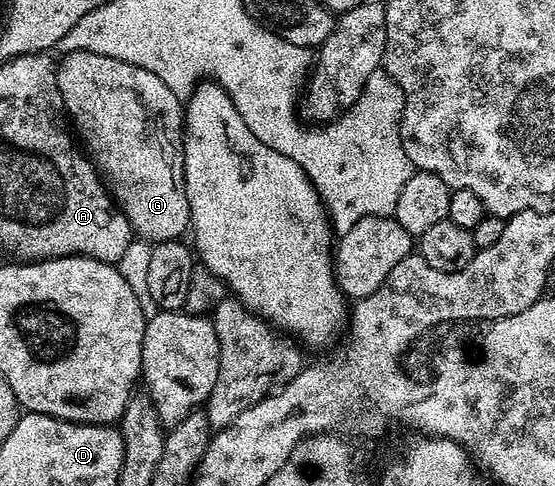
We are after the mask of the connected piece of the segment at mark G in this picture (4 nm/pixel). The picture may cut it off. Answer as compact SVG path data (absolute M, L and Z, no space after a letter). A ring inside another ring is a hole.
M68 52L61 59L58 64L58 85L60 86L62 101L66 107L67 117L72 121L76 132L76 127L78 127L79 133L77 132L77 135L80 137L80 140L80 135L82 135L83 141L81 140L81 143L84 145L84 148L84 143L86 143L87 149L85 148L85 151L88 153L89 159L94 167L98 169L101 179L104 181L110 195L114 198L115 204L118 205L119 210L128 218L130 228L134 232L135 237L147 242L153 242L154 244L185 237L190 227L190 207L188 206L188 194L186 193L186 183L184 182L184 150L182 149L184 139L183 101L176 94L172 94L172 90L168 90L168 86L164 86L164 82L160 82L160 78L156 78L156 74L152 74L135 64L130 64L127 60L108 58L104 54L96 54L95 52Z

